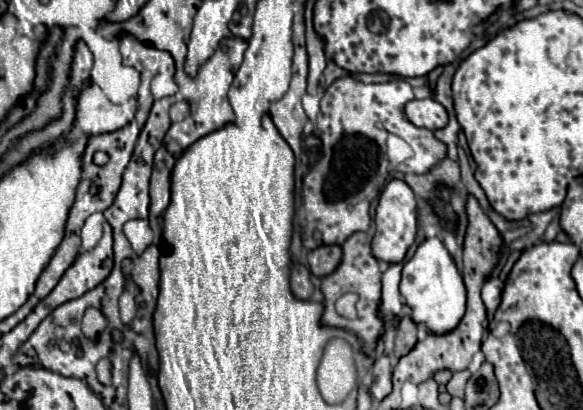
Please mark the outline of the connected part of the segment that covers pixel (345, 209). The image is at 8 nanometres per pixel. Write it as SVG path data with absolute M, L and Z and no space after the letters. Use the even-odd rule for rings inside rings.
M345 76L345 78L335 80L325 90L325 96L321 100L321 110L319 110L317 120L313 122L313 130L311 130L311 134L321 140L321 146L319 146L321 158L305 172L303 188L301 188L303 208L305 208L305 216L307 216L307 226L303 228L301 242L307 250L315 250L319 246L331 246L331 244L341 246L353 232L367 232L369 230L369 224L371 224L369 204L375 196L379 196L383 184L389 178L389 160L391 160L391 168L395 164L399 164L397 169L400 172L425 174L441 158L445 158L445 144L441 144L433 136L431 130L417 128L405 118L403 106L409 100L413 100L413 92L405 80L391 80L385 84L363 84L363 82L357 82L349 76ZM385 143L389 146L389 150L387 150L389 160L385 158L385 150L383 150Z

